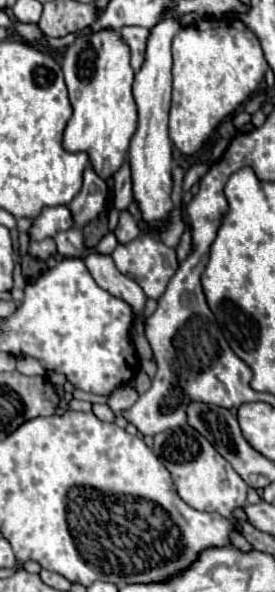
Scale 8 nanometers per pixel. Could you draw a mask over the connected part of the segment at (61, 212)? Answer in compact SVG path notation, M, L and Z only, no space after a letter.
M53 206L53 208L43 208L39 216L33 218L33 224L27 230L27 236L31 242L39 242L45 238L53 238L55 232L63 232L69 228L73 228L73 218L69 214L69 208Z

